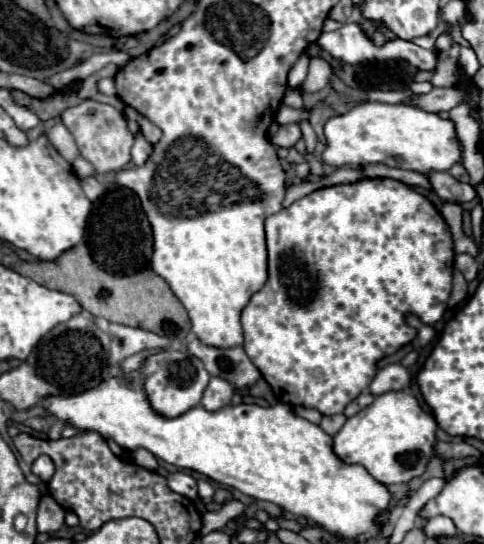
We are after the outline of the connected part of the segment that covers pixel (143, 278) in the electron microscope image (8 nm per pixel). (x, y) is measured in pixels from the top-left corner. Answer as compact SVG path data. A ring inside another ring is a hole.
M84 243L68 249L60 255L60 265L56 261L36 261L16 265L16 271L34 279L36 283L68 293L76 297L76 301L94 317L108 319L110 323L122 323L132 327L142 327L146 331L166 335L170 339L184 339L190 333L190 319L182 303L176 299L168 283L148 271L138 271L134 275L116 277L102 271L90 257L90 251Z

